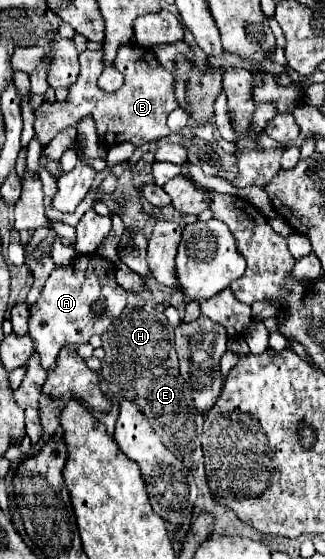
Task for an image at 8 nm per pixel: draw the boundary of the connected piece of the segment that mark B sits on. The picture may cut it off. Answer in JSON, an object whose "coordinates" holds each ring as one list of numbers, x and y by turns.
{"coordinates":[[133,45,122,46,116,55,116,69,124,75,124,87,116,93,100,91,96,79,104,69,104,55,100,51,84,51,79,55,80,72,76,83,70,87,66,101,44,101,36,111,34,133,42,147,46,147,54,135,68,127,78,127,84,117,92,117,96,123,96,131,100,143,106,147,118,143,132,143,136,147,146,145,150,141,164,139,170,129,166,125,166,117,176,109,172,75,168,71,156,71,160,67,154,55,143,55,143,48]]}

